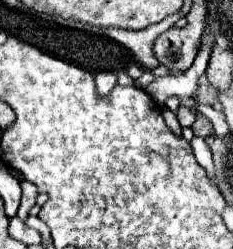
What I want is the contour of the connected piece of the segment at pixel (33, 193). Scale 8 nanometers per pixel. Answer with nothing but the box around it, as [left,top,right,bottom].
[18,182,38,220]

